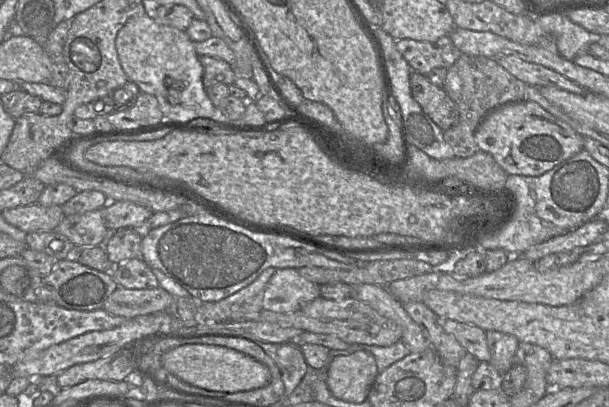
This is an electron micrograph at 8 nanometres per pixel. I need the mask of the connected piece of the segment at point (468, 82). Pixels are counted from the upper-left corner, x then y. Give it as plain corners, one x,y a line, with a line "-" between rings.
462,55
447,70
442,88
456,103
459,120
456,125
444,131
444,139
451,146
455,156
469,157
479,151
474,133
480,121
491,110
505,104
529,101
525,99
527,84
510,74
495,59
484,56

